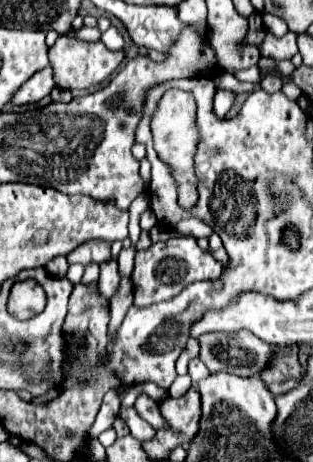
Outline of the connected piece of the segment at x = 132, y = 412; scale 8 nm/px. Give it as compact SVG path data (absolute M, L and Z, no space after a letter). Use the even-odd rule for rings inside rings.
M121 405L121 411L119 411L119 417L127 423L131 435L139 441L147 441L155 435L155 431L140 418L135 408L125 408Z

